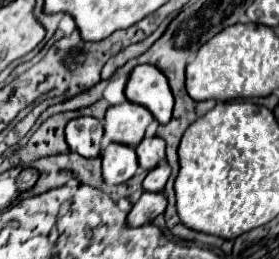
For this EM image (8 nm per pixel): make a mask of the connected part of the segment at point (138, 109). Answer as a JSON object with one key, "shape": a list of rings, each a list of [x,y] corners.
{"shape":[[[125,100],[123,104],[109,106],[103,118],[105,138],[109,142],[137,146],[143,140],[145,130],[151,122],[153,122],[153,114],[145,106]]]}

